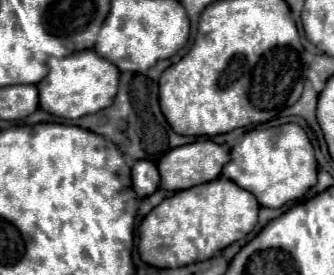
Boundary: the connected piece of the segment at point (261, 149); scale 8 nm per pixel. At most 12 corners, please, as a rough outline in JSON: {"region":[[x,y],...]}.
{"region":[[296,123],[252,128],[222,176],[280,208],[317,182]]}

